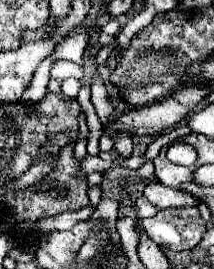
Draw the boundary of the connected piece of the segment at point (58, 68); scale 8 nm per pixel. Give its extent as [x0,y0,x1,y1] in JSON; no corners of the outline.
[50,61,84,81]

